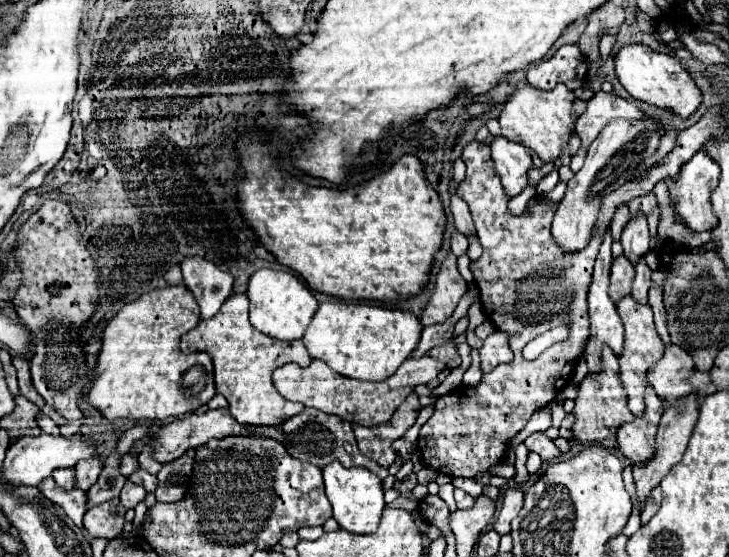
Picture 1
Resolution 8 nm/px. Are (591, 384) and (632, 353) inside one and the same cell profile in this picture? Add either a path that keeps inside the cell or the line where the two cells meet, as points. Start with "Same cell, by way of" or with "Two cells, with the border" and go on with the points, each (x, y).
Two cells, with the border (617, 356), (618, 373), (620, 374), (620, 381), (623, 385), (627, 397), (629, 410), (631, 410), (634, 416)

